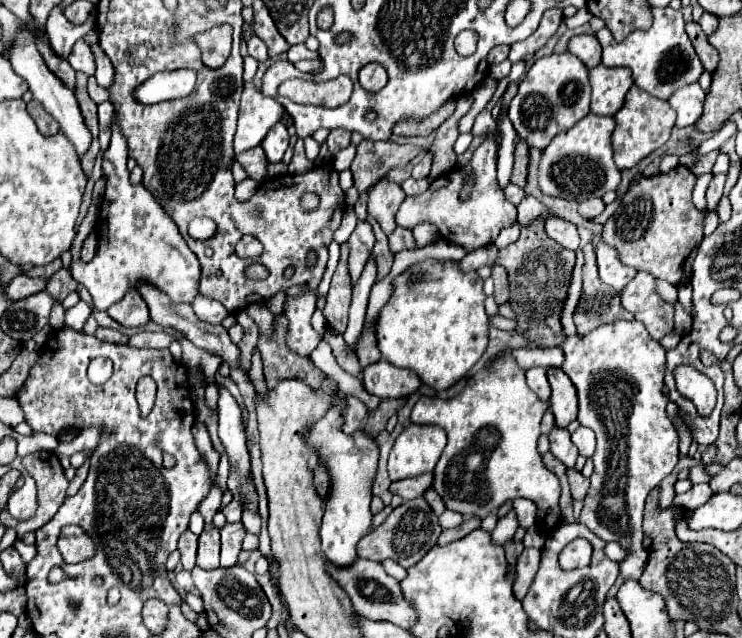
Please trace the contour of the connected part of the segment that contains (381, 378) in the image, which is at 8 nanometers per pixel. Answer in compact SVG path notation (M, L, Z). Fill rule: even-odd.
M379 360L379 362L375 362L375 364L371 364L363 370L363 386L369 394L373 394L377 398L407 398L407 396L411 396L413 392L419 390L421 380L413 370L395 368L393 364L389 364L385 360Z

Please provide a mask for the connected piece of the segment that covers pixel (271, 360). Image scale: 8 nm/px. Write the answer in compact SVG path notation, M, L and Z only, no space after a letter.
M277 316L275 318L275 338L267 340L261 334L259 340L259 352L263 360L263 374L267 386L275 388L279 380L285 378L301 378L311 388L319 388L323 380L323 372L315 368L311 358L303 358L299 354L293 354L287 350L287 318Z

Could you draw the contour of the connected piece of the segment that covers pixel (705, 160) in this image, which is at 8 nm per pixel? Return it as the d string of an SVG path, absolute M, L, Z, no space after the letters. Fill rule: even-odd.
M713 150L713 152L705 154L703 158L699 158L699 162L691 168L691 172L693 172L695 176L701 176L701 174L711 172L711 168L713 168L713 164L715 164L715 158L717 158L717 154L719 154L719 150Z

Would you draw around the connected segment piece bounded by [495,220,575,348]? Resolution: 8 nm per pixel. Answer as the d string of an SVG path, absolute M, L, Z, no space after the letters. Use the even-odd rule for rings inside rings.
M535 220L531 226L521 228L521 236L507 248L499 250L499 258L495 264L507 268L509 284L511 284L511 306L517 312L517 332L525 334L529 342L539 348L559 346L565 336L561 330L559 314L565 302L571 270L575 264L575 252L565 250L557 242L553 242L543 228L541 220Z

